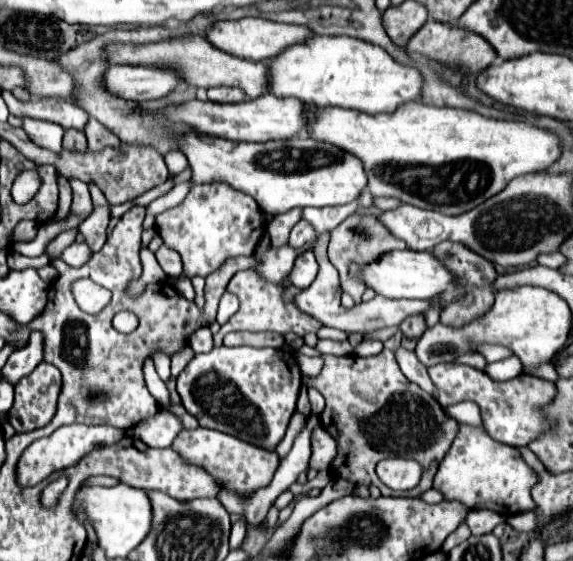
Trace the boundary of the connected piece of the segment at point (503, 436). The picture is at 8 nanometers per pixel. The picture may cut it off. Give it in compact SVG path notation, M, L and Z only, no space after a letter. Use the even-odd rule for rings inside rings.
M441 363L428 368L428 374L437 388L437 400L443 406L451 406L463 400L473 400L481 408L481 418L485 424L487 434L503 444L509 446L527 446L531 438L549 430L549 424L539 414L539 406L547 404L555 396L553 382L519 374L507 382L495 382L485 372L473 370L469 366L455 363Z

